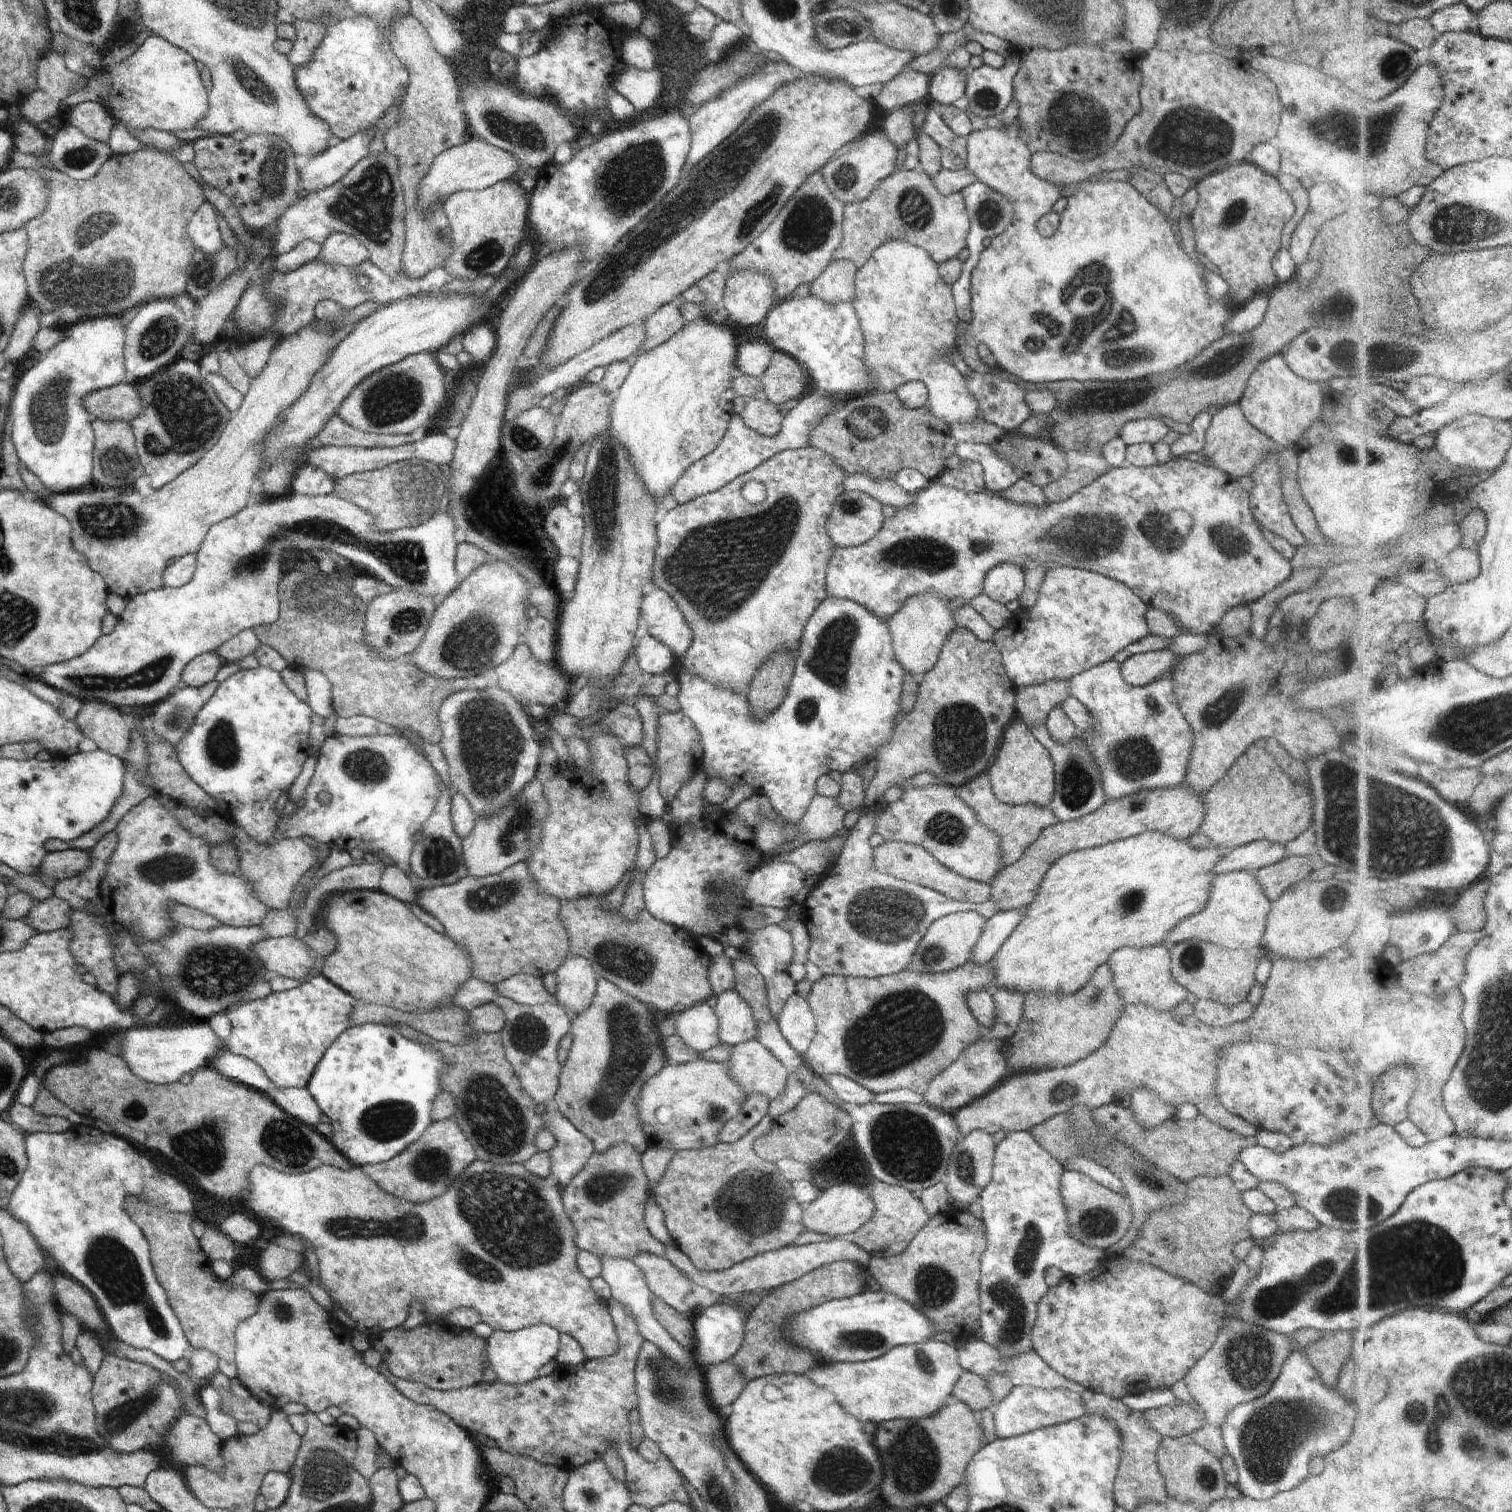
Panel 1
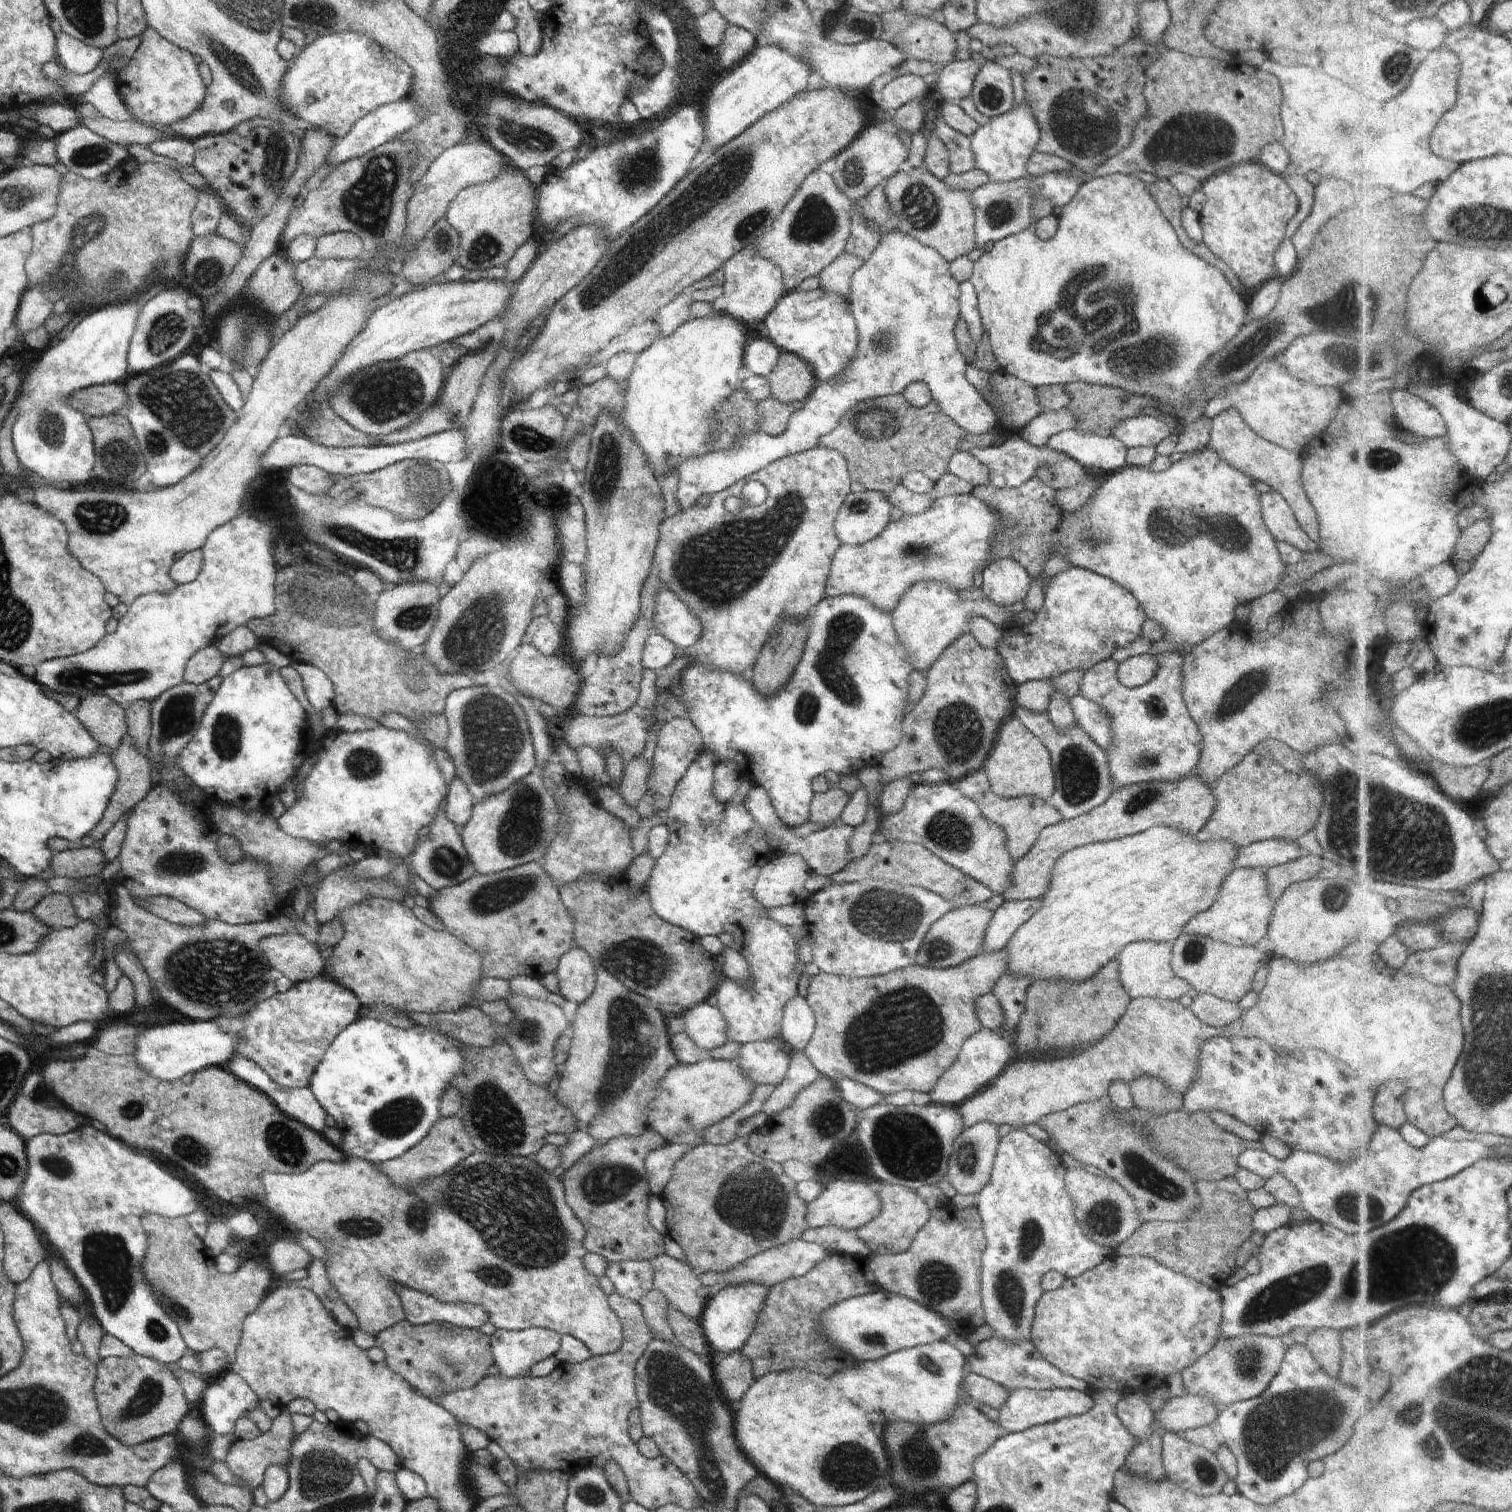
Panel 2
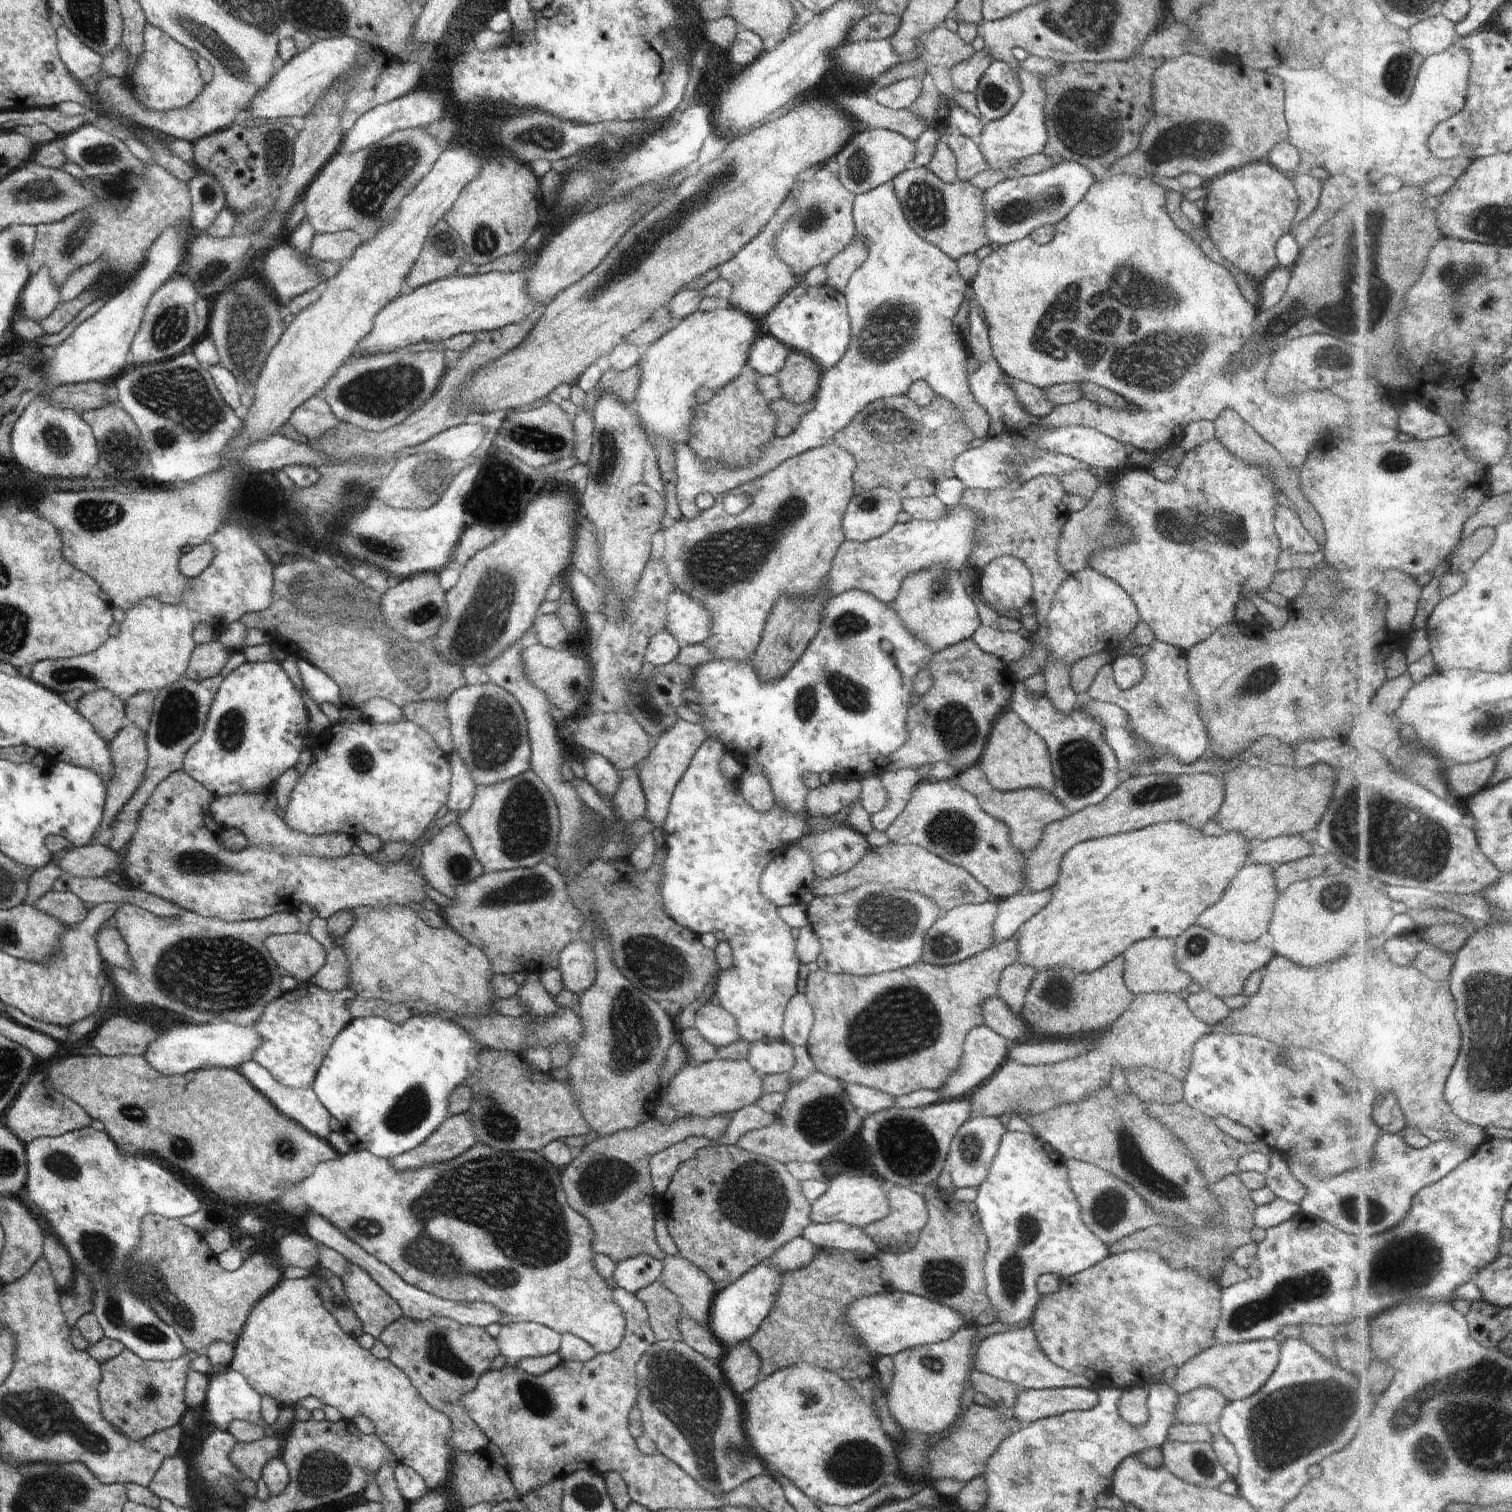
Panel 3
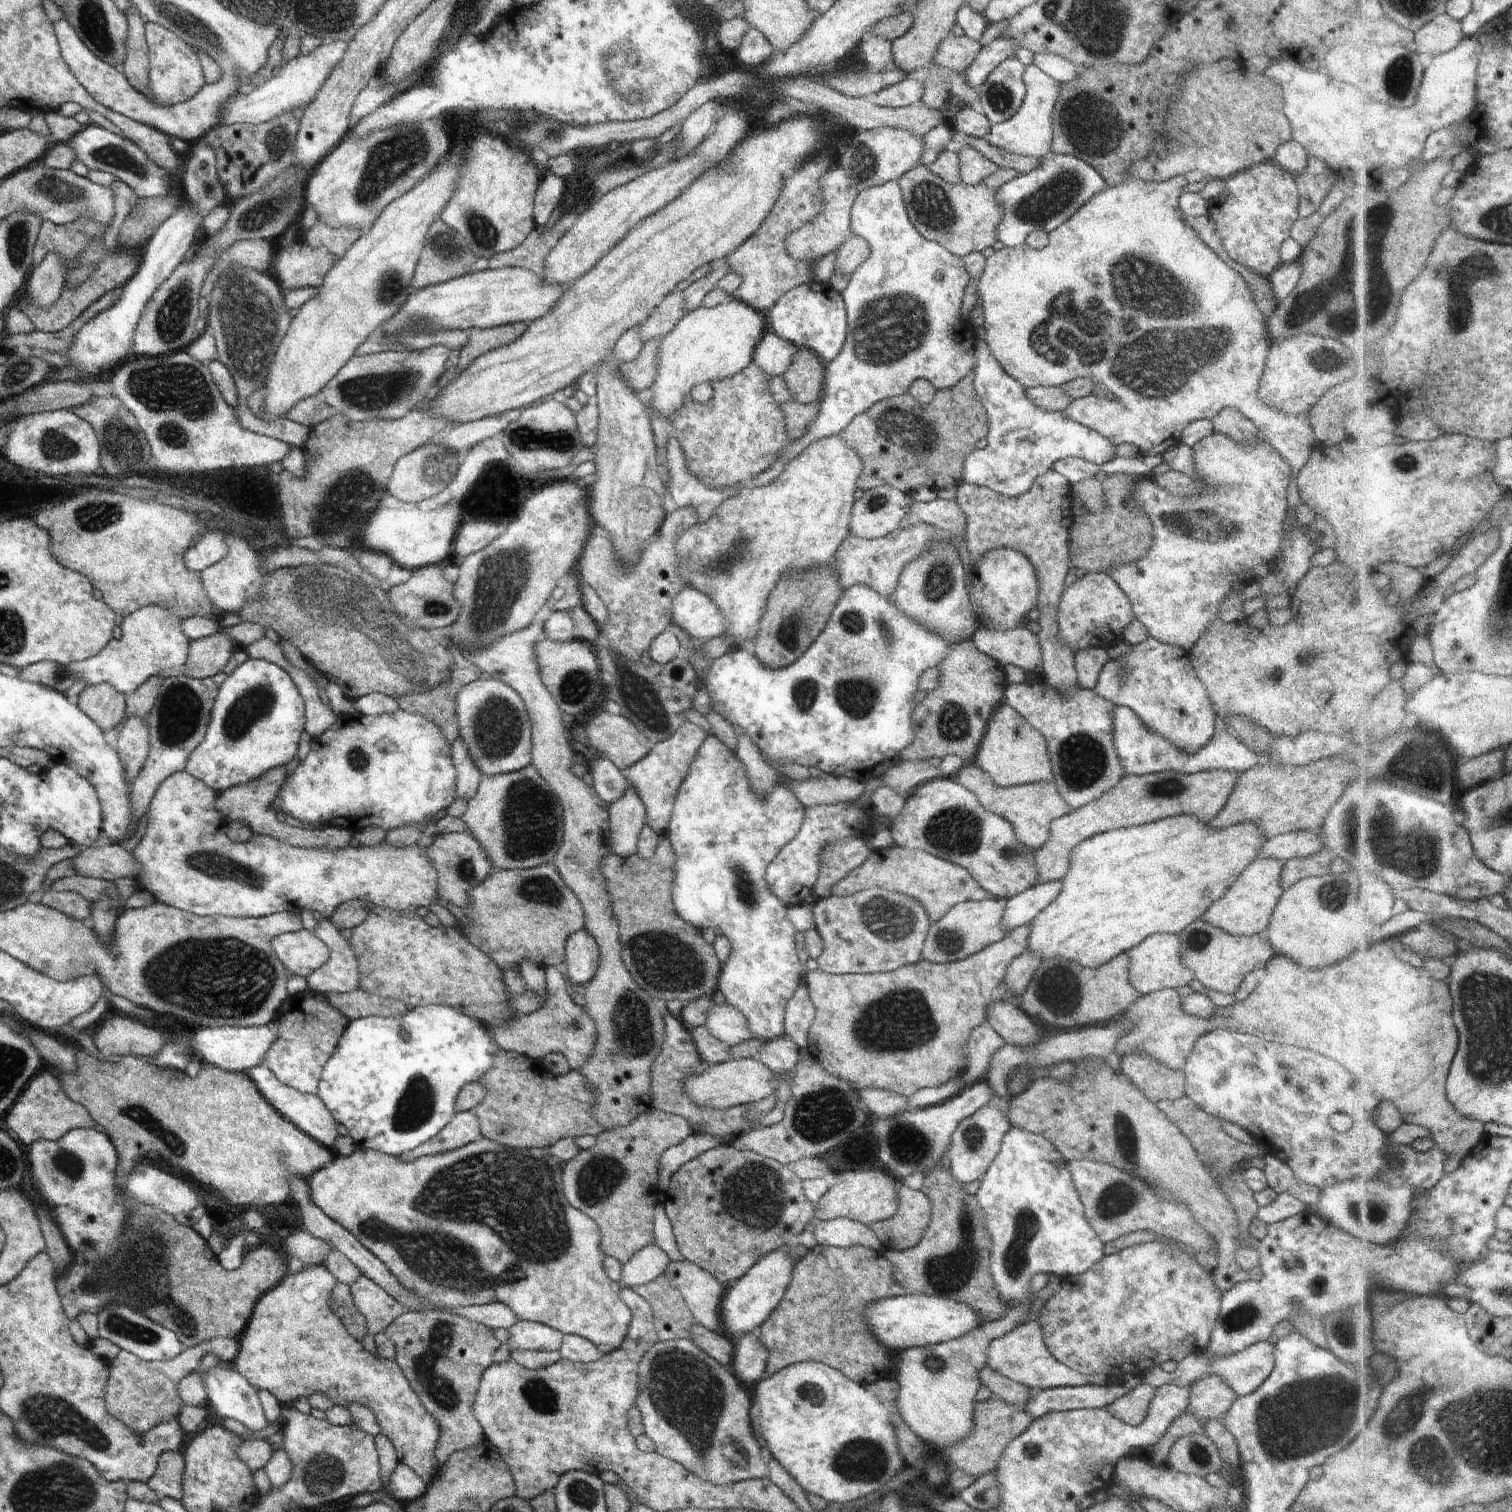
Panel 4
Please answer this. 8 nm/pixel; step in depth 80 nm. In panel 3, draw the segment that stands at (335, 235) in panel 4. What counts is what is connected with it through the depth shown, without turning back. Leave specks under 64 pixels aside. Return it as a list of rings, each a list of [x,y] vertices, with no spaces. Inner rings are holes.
[[[354,231],[316,233],[311,240],[310,256],[320,261],[343,261],[352,256],[361,238]]]

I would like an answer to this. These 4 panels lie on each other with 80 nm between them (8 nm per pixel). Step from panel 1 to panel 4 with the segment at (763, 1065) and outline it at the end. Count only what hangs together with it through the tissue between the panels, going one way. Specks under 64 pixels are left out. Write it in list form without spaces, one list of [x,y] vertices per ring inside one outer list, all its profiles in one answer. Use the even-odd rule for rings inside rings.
[[[788,1036],[767,1041],[759,1052],[758,1060],[774,1074],[782,1071],[794,1072],[799,1059],[799,1046]]]

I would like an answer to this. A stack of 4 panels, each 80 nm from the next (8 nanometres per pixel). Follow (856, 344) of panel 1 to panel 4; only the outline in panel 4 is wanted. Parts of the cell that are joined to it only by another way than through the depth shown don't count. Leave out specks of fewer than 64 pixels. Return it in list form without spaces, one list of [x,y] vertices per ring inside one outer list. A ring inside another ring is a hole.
[[[812,281],[785,292],[765,314],[766,324],[771,323],[780,338],[792,341],[798,348],[810,349],[828,364],[842,350],[847,332],[848,319],[841,293],[830,283]]]

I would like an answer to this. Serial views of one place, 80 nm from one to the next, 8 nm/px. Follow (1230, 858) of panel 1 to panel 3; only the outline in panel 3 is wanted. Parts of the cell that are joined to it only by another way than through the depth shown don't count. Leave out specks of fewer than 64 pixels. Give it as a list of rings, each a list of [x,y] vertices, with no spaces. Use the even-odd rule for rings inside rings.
[[[1281,836],[1256,844],[1256,848],[1250,852],[1250,860],[1275,866],[1310,856],[1312,850],[1312,845],[1302,836]]]

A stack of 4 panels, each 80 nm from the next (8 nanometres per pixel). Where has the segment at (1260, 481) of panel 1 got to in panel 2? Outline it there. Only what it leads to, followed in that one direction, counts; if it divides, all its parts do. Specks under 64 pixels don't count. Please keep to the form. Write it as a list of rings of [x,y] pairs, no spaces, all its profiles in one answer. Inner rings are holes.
[[[1279,492],[1261,494],[1261,509],[1268,530],[1276,541],[1282,541],[1307,553],[1318,552],[1316,544],[1300,528],[1292,507]]]

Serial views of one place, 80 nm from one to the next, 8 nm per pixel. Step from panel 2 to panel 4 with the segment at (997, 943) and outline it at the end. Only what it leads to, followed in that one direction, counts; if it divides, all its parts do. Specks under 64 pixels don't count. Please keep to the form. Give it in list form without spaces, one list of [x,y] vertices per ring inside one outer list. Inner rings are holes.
[[[1062,880],[1038,883],[1034,887],[1007,899],[1003,912],[1003,927],[1010,932],[1016,927],[1030,923],[1051,902],[1056,900],[1062,890]]]

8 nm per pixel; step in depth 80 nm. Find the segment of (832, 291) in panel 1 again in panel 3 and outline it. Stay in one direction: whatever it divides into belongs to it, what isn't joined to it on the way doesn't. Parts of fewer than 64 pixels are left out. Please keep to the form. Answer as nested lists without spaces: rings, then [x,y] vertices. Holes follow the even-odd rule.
[[[862,239],[852,241],[844,250],[833,256],[827,263],[826,284],[842,292],[857,268],[860,268],[868,258],[869,251]]]

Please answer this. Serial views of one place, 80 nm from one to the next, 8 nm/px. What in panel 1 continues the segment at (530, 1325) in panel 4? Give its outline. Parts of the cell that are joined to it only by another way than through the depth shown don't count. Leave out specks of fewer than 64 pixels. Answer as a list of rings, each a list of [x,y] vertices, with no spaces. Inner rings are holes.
[[[534,1325],[525,1329],[509,1333],[495,1330],[487,1338],[488,1367],[496,1372],[498,1380],[506,1384],[519,1385],[530,1382],[539,1376],[539,1368],[554,1361],[559,1351],[560,1333],[548,1325]]]

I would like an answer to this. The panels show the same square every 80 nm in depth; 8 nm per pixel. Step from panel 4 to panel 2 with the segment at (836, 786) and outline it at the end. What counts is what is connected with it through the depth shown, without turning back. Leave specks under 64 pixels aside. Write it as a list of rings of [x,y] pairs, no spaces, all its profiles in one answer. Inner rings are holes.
[[[840,787],[829,788],[822,793],[814,793],[810,805],[809,820],[829,827],[840,820],[840,814],[851,798]]]

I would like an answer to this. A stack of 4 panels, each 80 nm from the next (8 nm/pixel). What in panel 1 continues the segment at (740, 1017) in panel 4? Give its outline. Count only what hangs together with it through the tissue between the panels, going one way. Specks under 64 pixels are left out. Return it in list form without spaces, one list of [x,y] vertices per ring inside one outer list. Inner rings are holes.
[[[706,1002],[669,1015],[675,1020],[675,1033],[696,1052],[703,1053],[721,1043],[718,1017]]]

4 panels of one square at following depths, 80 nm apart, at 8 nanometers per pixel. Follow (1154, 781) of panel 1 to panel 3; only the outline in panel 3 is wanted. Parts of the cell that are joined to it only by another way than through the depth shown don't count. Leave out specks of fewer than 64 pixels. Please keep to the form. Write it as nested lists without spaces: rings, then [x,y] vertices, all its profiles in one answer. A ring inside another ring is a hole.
[[[1154,639],[1149,645],[1148,652],[1140,657],[1145,668],[1144,677],[1140,679],[1140,682],[1128,690],[1122,690],[1114,680],[1112,665],[1107,664],[1097,670],[1085,697],[1103,703],[1116,704],[1124,709],[1128,715],[1129,727],[1133,735],[1149,748],[1147,751],[1148,760],[1150,757],[1161,757],[1164,753],[1170,753],[1185,765],[1196,762],[1199,758],[1208,756],[1210,752],[1209,736],[1205,720],[1201,719],[1199,714],[1197,694],[1189,681],[1186,652],[1158,639]]]

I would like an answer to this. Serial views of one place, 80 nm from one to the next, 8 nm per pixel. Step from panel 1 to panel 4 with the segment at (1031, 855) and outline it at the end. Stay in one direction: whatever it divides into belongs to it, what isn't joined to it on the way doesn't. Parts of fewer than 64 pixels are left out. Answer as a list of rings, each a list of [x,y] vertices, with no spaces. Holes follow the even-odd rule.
[[[1209,770],[1197,773],[1184,774],[1181,772],[1164,771],[1161,773],[1150,773],[1145,775],[1125,774],[1102,798],[1089,802],[1080,808],[1073,809],[1072,812],[1052,820],[1050,827],[1050,838],[1033,852],[1037,866],[1037,882],[1045,883],[1050,881],[1062,880],[1071,865],[1071,850],[1083,840],[1105,833],[1120,827],[1131,827],[1141,825],[1166,817],[1173,817],[1179,814],[1194,815],[1201,821],[1209,823],[1224,808],[1230,793],[1234,790],[1239,777],[1238,771]]]

